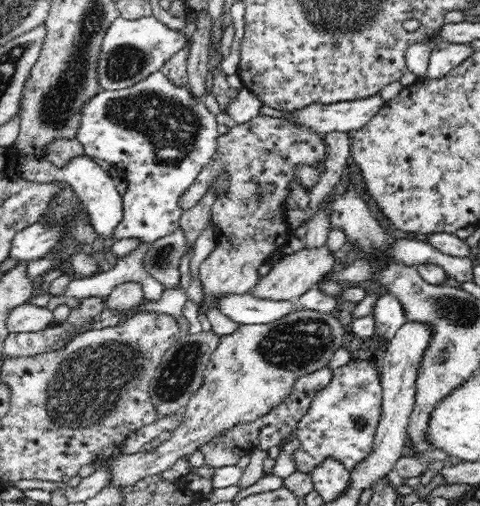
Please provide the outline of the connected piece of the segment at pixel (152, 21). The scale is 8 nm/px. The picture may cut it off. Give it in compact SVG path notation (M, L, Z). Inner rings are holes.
M153 16L138 20L118 17L108 27L102 40L97 63L97 78L101 90L126 89L158 71L174 53L187 45L187 39L180 31L172 31Z

